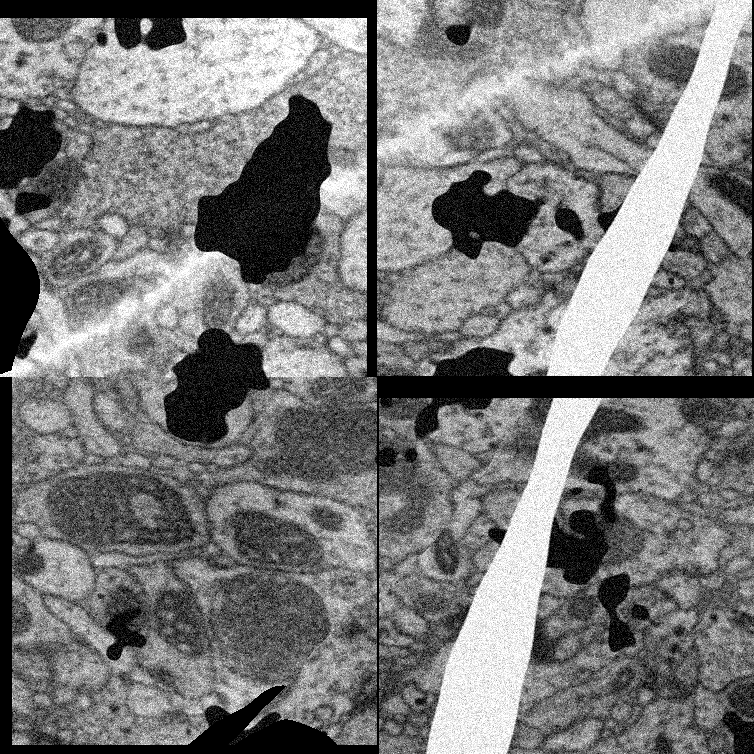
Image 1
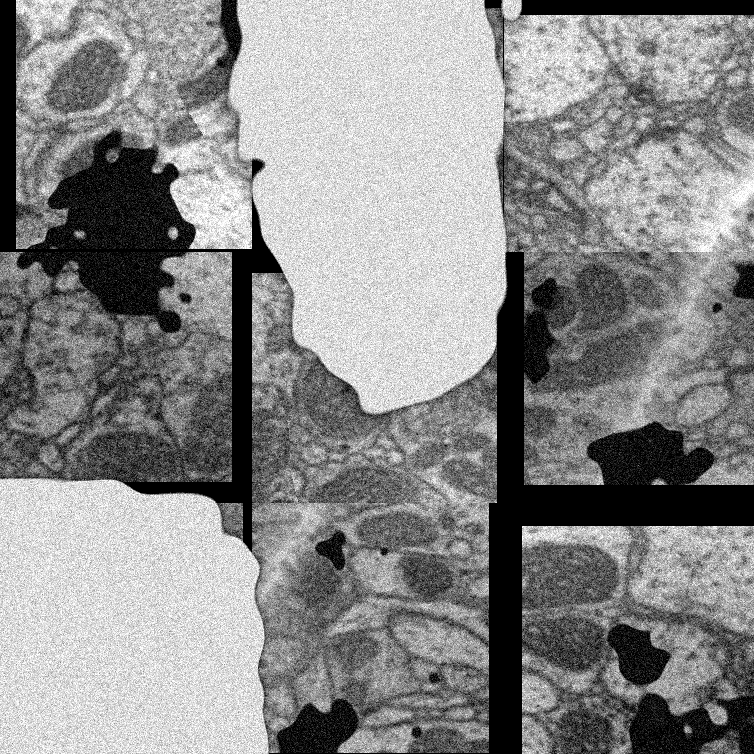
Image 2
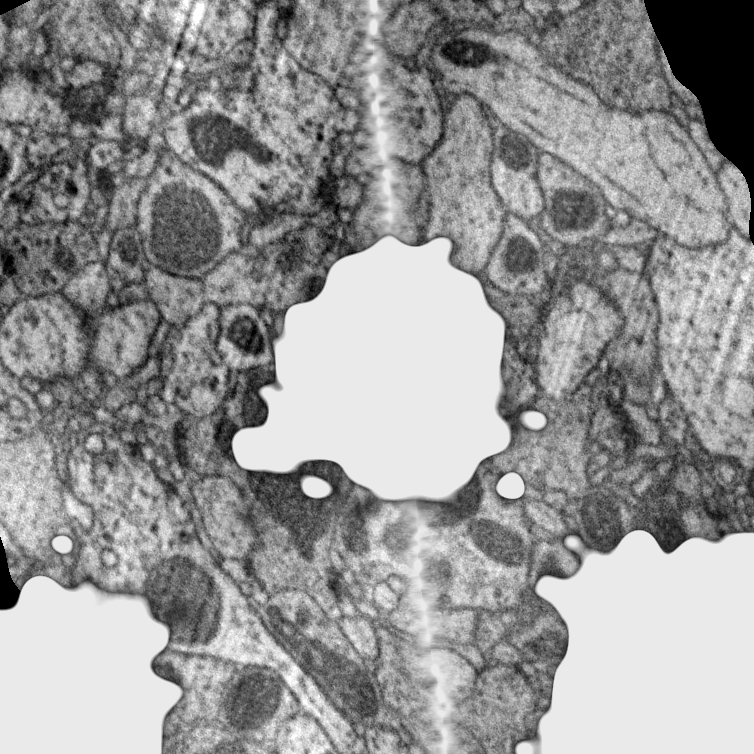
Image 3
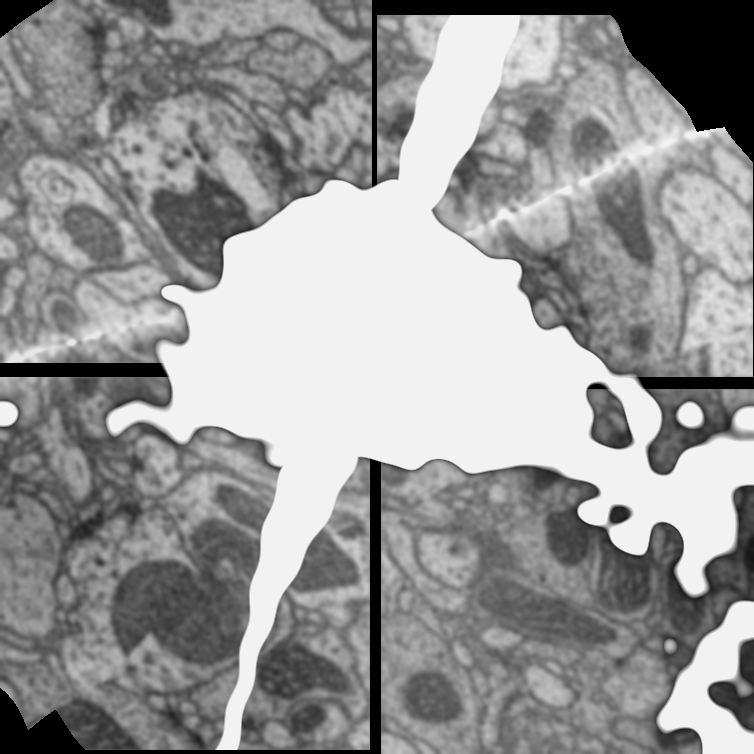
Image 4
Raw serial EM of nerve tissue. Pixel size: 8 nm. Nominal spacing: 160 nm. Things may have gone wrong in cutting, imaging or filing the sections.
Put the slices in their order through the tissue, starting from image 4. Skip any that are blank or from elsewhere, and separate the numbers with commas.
4, 1, 3, 2

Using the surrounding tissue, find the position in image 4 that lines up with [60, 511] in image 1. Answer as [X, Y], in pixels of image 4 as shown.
[443, 719]

